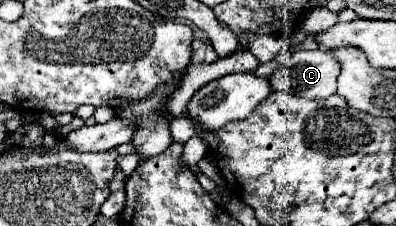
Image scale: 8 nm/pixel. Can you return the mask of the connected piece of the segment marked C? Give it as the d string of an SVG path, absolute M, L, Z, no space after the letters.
M297 50L291 58L273 74L269 76L273 90L281 90L301 98L329 98L337 92L337 74L341 72L341 64L333 58L331 52L323 50Z

